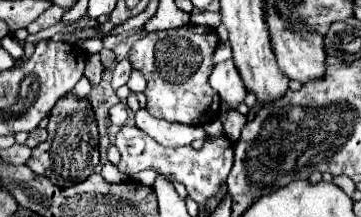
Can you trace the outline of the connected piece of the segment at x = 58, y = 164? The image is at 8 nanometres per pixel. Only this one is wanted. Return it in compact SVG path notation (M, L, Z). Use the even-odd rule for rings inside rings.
M73 94L63 96L49 114L47 132L49 132L49 138L33 148L33 154L27 160L27 166L39 176L53 172L57 186L71 186L71 184L83 182L99 164L99 130L97 130L95 112L89 100L77 98ZM53 138L55 138L55 164L51 158Z

